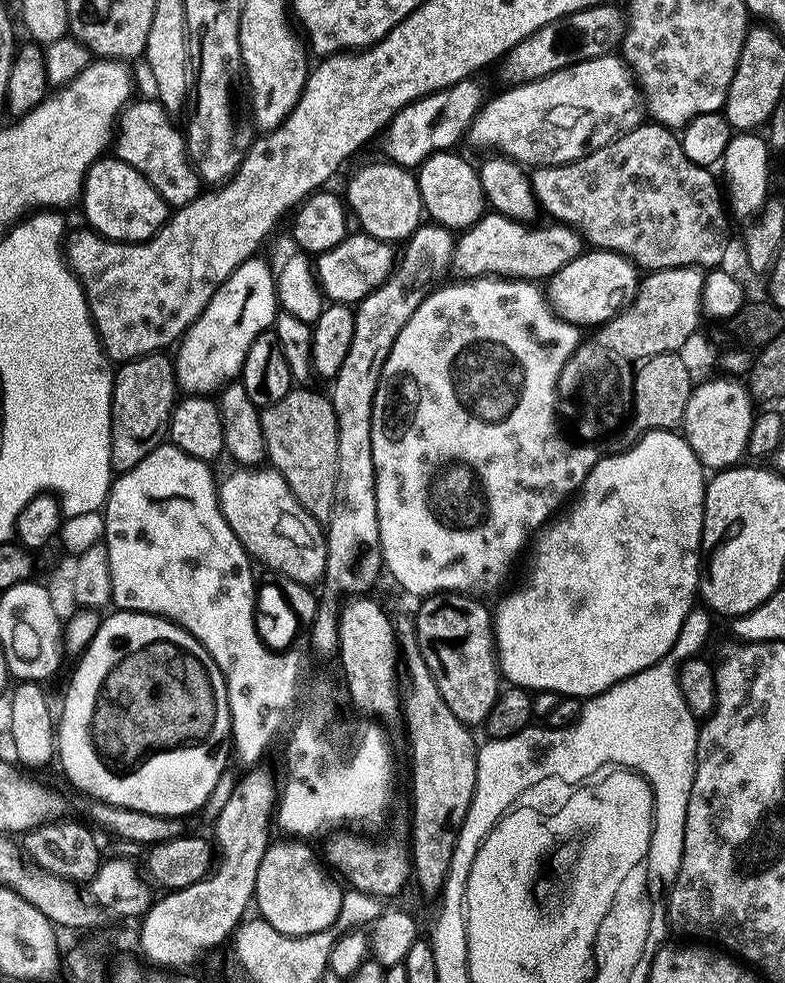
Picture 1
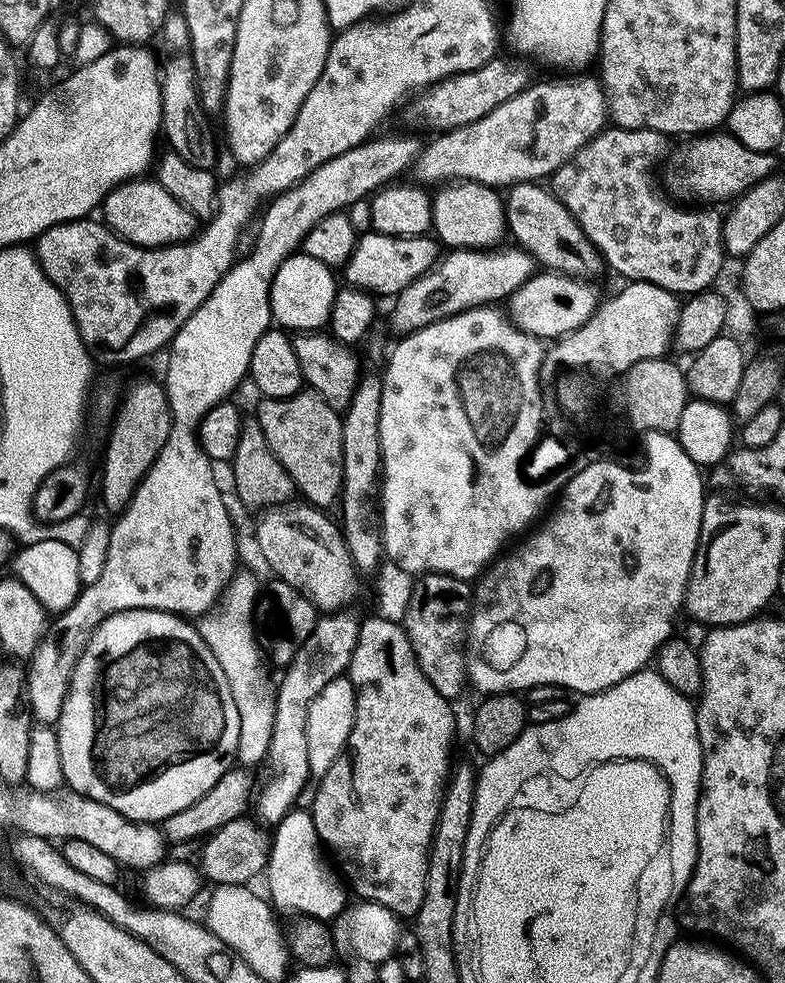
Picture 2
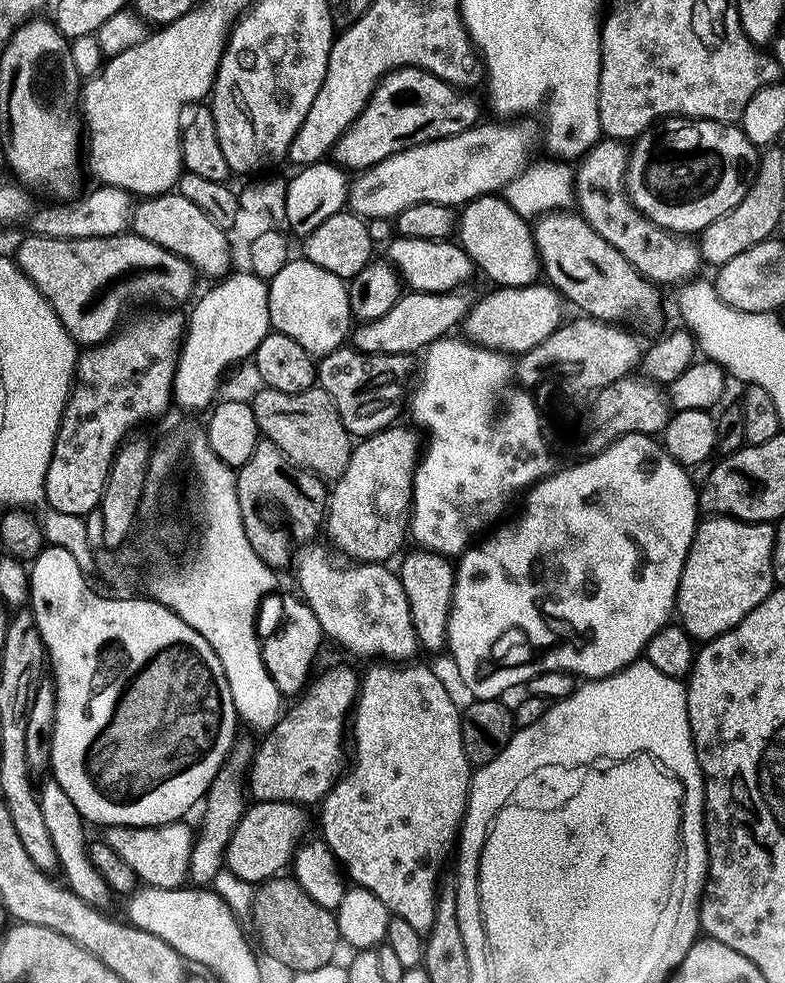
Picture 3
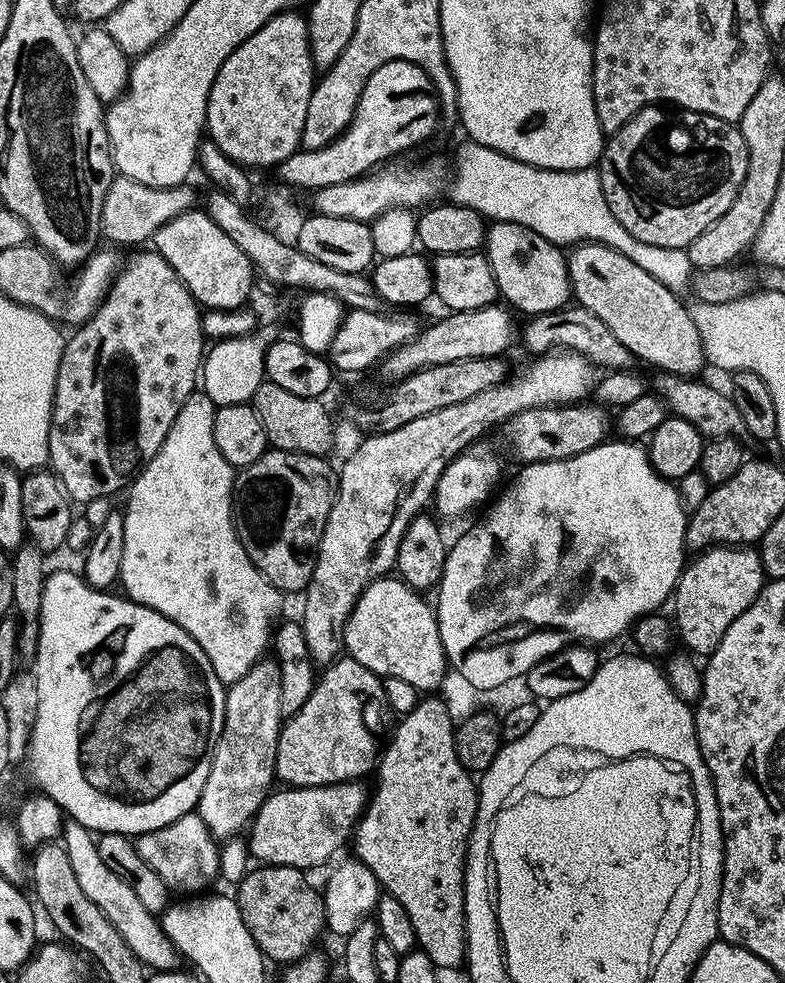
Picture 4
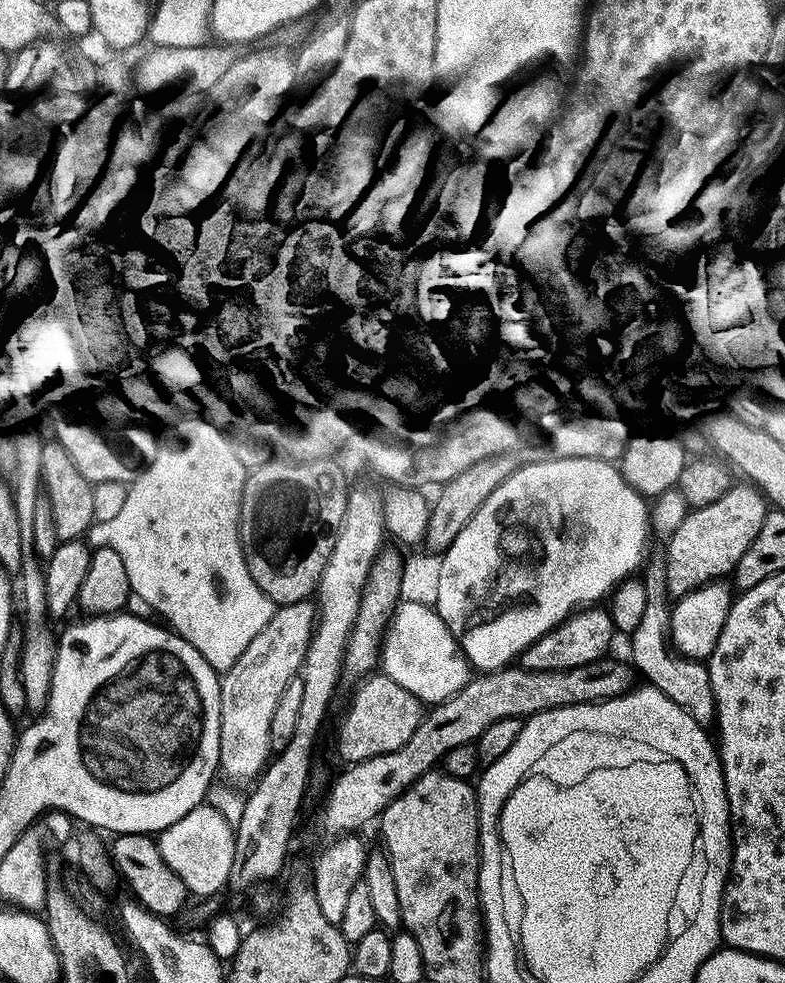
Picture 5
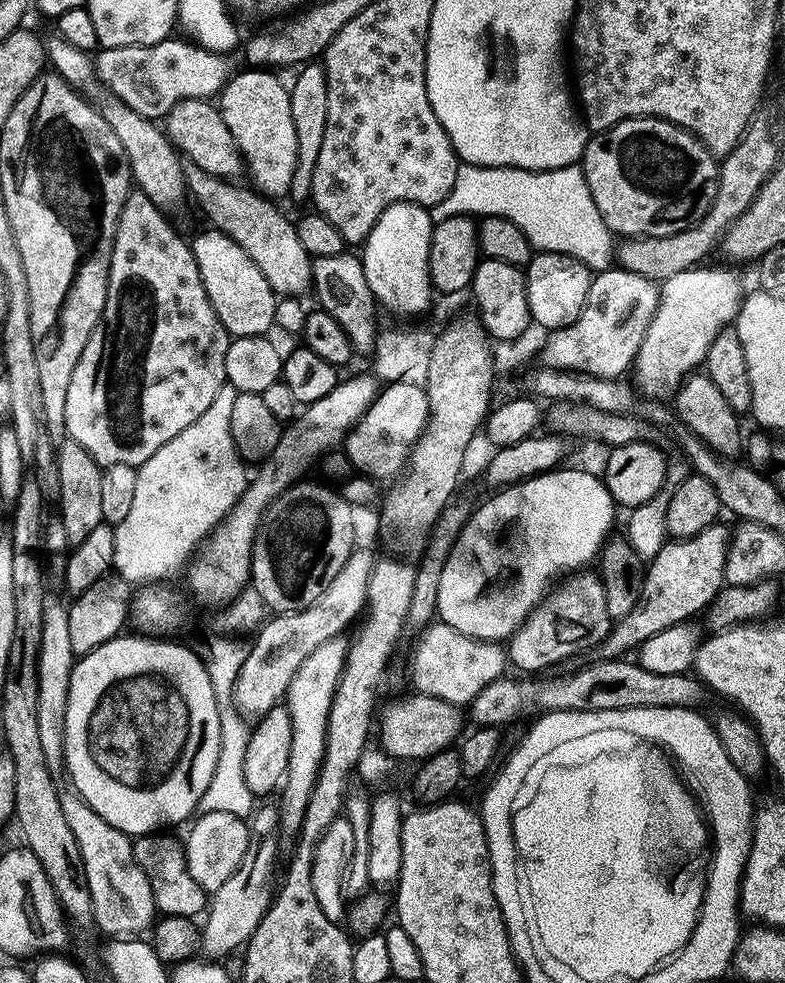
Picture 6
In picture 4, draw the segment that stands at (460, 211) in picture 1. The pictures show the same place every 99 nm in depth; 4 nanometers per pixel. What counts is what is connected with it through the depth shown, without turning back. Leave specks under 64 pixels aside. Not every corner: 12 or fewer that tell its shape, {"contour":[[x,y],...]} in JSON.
{"contour":[[493,223],[497,293],[534,317],[569,303],[565,253],[521,224]]}

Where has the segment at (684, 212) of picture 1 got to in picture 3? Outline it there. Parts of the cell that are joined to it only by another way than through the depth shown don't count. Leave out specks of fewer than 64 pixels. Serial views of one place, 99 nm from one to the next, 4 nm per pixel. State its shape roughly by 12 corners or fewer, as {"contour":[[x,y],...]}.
{"contour":[[599,139],[574,168],[574,204],[657,286],[702,267],[699,243],[628,200],[628,148]]}

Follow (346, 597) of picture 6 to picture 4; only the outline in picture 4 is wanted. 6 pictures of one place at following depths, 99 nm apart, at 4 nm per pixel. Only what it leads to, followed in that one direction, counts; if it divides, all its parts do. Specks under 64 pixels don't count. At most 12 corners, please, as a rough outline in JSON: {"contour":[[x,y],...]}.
{"contour":[[280,666],[227,685],[198,805],[217,841],[243,833],[277,779]]}

